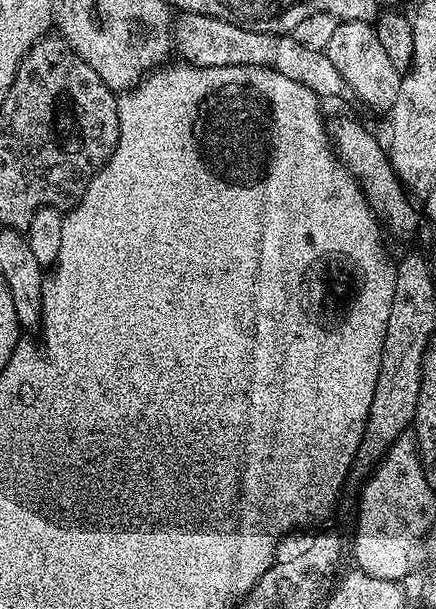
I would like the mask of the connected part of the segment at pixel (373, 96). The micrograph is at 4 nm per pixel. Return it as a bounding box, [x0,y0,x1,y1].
[325,21,402,112]

